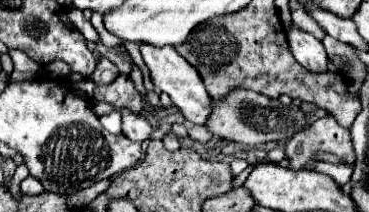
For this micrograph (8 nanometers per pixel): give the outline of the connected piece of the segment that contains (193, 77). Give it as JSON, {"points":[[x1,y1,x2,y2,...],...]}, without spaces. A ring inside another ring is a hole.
{"points":[[139,44,139,50,141,50,141,56,151,72,151,80,155,84,155,88,159,92,165,92,169,94,173,106,177,106,183,116,193,122,193,124,205,124,207,120,207,114,211,112,211,96,207,94,205,86,203,86,203,80,199,78,197,70,191,68,189,62,185,62,185,58,173,48,173,46,153,46,153,44]]}

